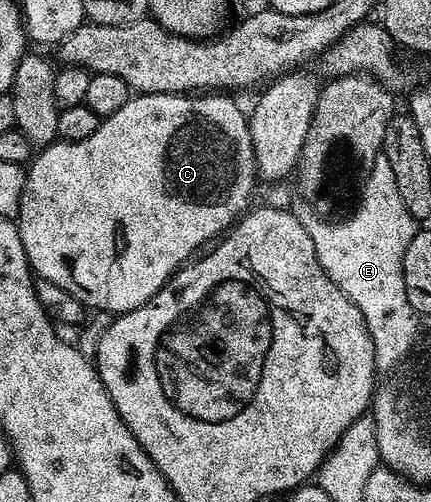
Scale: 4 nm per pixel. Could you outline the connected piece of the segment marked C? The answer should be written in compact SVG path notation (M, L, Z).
M184 93L182 95L136 94L117 113L106 116L100 122L97 133L85 137L85 141L55 141L44 146L43 151L30 160L26 168L27 180L21 193L21 205L17 226L21 245L27 254L32 272L38 278L61 285L65 293L73 293L84 308L96 307L99 311L122 313L145 305L167 284L167 280L196 254L202 243L218 240L252 206L251 194L255 191L257 168L251 136L251 124L246 110L242 111L227 93Z

